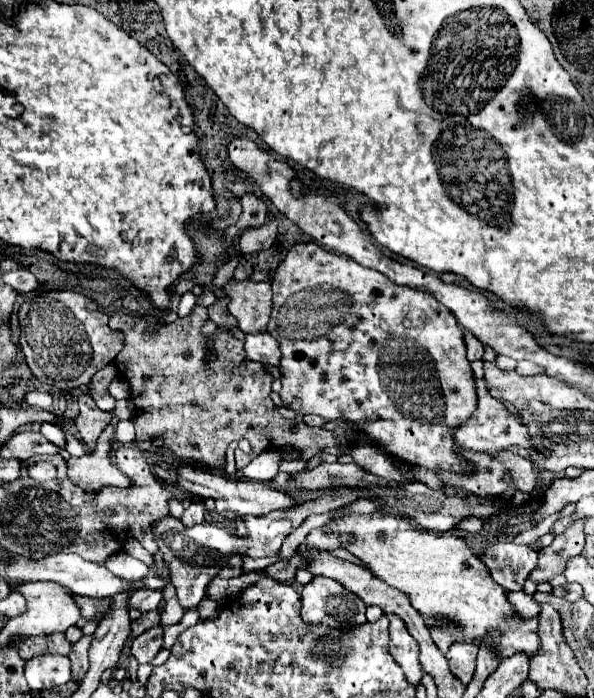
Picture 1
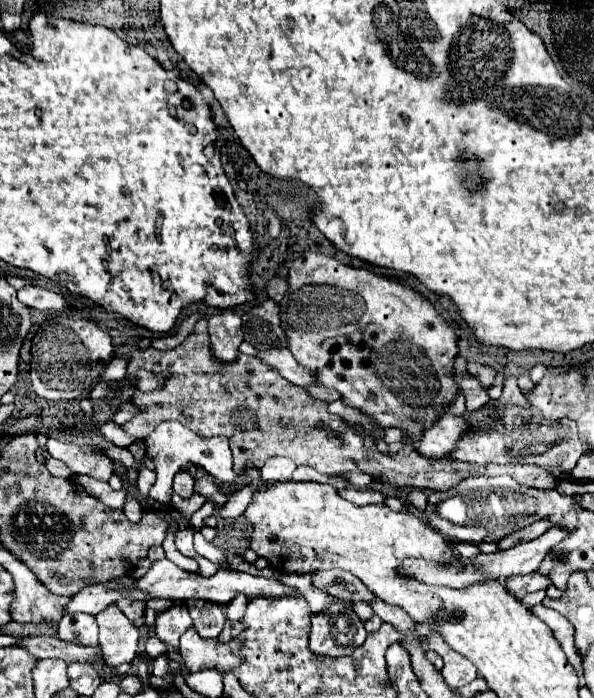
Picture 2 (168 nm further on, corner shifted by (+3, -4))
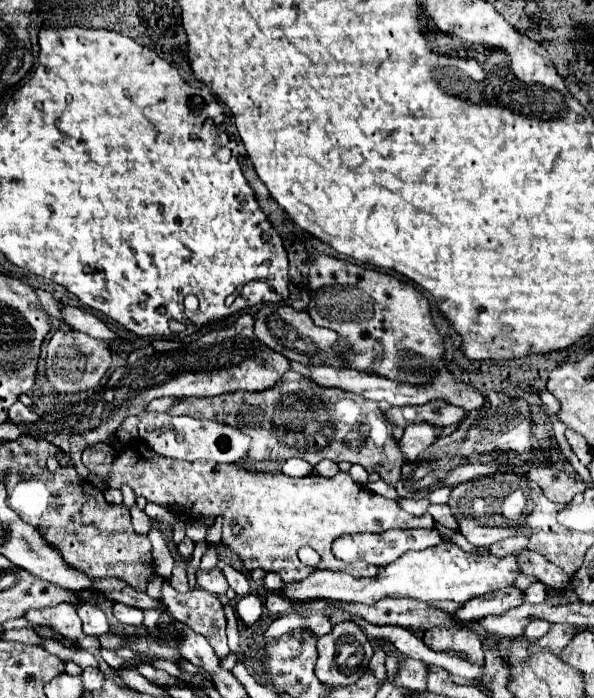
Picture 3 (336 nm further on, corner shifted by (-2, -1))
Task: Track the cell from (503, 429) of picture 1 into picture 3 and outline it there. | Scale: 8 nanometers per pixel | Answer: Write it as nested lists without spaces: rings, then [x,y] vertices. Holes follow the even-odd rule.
[[[420,422],[420,424],[410,424],[404,428],[404,434],[400,438],[400,448],[402,454],[408,462],[414,462],[426,448],[430,448],[436,440],[440,438],[440,430],[434,424]]]

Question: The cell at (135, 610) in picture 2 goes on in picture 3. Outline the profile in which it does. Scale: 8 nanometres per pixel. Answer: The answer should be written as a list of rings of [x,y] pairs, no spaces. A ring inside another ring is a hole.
[[[116,602],[114,604],[114,616],[118,618],[118,622],[122,624],[130,624],[130,626],[142,626],[142,610],[134,608],[134,606],[126,606]]]

